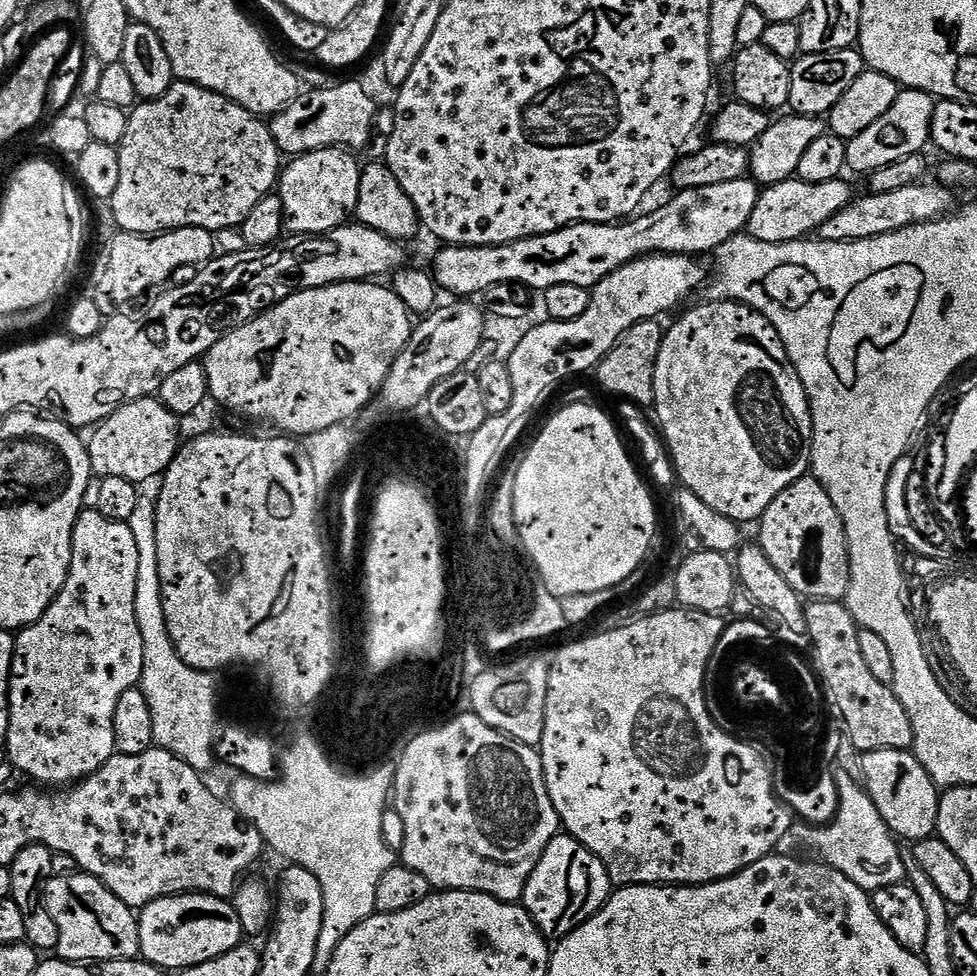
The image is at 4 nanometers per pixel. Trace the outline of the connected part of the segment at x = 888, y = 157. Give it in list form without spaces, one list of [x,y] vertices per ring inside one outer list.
[[[919,88],[901,91],[894,106],[890,106],[890,110],[886,110],[886,114],[882,114],[882,118],[878,118],[874,126],[866,126],[862,134],[847,141],[848,168],[871,174],[882,166],[890,166],[894,162],[902,162],[902,158],[910,158],[910,154],[924,152],[930,144],[935,109],[936,100],[929,92],[921,92]]]

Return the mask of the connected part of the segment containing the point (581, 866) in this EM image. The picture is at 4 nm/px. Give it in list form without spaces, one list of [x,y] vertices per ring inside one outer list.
[[[557,834],[550,846],[546,846],[534,874],[528,879],[522,904],[532,916],[540,933],[549,941],[559,942],[579,924],[585,924],[591,916],[598,914],[613,891],[612,875],[608,873],[608,868],[600,861],[600,857],[595,856],[584,844],[579,844],[573,836]]]

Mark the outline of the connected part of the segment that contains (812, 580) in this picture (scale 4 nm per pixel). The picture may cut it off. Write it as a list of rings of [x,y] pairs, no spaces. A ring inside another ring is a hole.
[[[803,476],[786,486],[786,490],[770,502],[758,527],[760,549],[799,596],[809,601],[843,601],[847,597],[852,567],[846,530],[830,494],[815,476]]]

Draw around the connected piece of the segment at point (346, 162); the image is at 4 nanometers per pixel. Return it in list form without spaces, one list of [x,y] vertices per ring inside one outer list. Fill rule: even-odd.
[[[337,146],[335,148],[323,148],[317,152],[307,152],[304,156],[295,157],[291,161],[292,164],[283,169],[278,177],[278,195],[281,202],[284,203],[284,215],[292,224],[297,228],[297,233],[307,234],[309,236],[319,236],[321,234],[332,234],[335,233],[336,229],[344,227],[345,224],[349,223],[356,216],[356,207],[358,206],[358,194],[360,193],[360,174],[362,171],[362,164],[359,164],[354,157],[351,156],[351,151],[345,150],[343,147]]]

